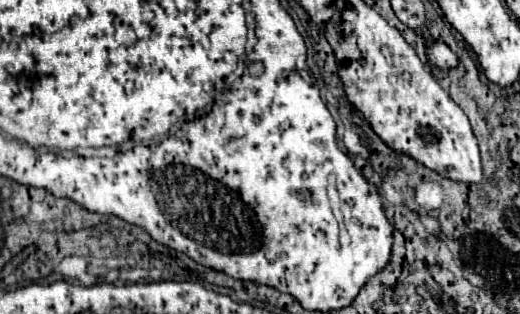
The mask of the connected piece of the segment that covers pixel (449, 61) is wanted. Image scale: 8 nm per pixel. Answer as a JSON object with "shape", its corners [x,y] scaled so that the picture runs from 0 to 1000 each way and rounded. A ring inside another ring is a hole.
{"shape":[[[840,131],[823,140],[821,156],[825,191],[840,217],[852,217],[852,223],[879,217],[879,204],[883,204],[881,182],[854,134]]]}

